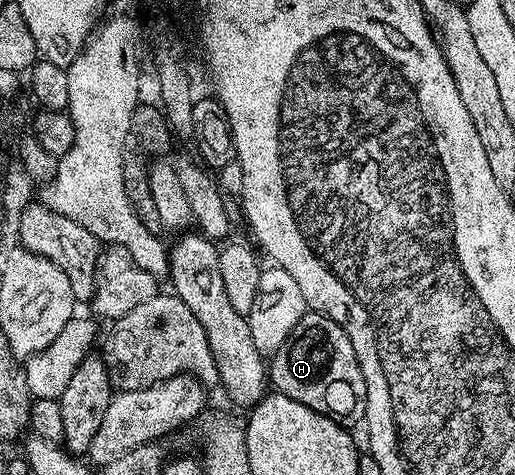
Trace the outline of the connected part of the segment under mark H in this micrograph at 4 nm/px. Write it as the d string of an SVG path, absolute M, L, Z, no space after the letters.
M308 312L301 316L301 320L297 324L297 328L293 328L293 332L289 332L289 336L285 340L285 344L281 344L281 348L270 359L269 362L269 382L278 393L289 396L293 400L297 400L301 404L305 404L309 408L313 408L318 414L323 414L326 418L331 418L334 422L344 428L352 428L364 421L367 417L367 389L365 388L365 376L361 372L361 364L357 364L357 352L353 352L353 344L349 340L349 336L344 330L336 324L329 316L324 314L316 314Z

